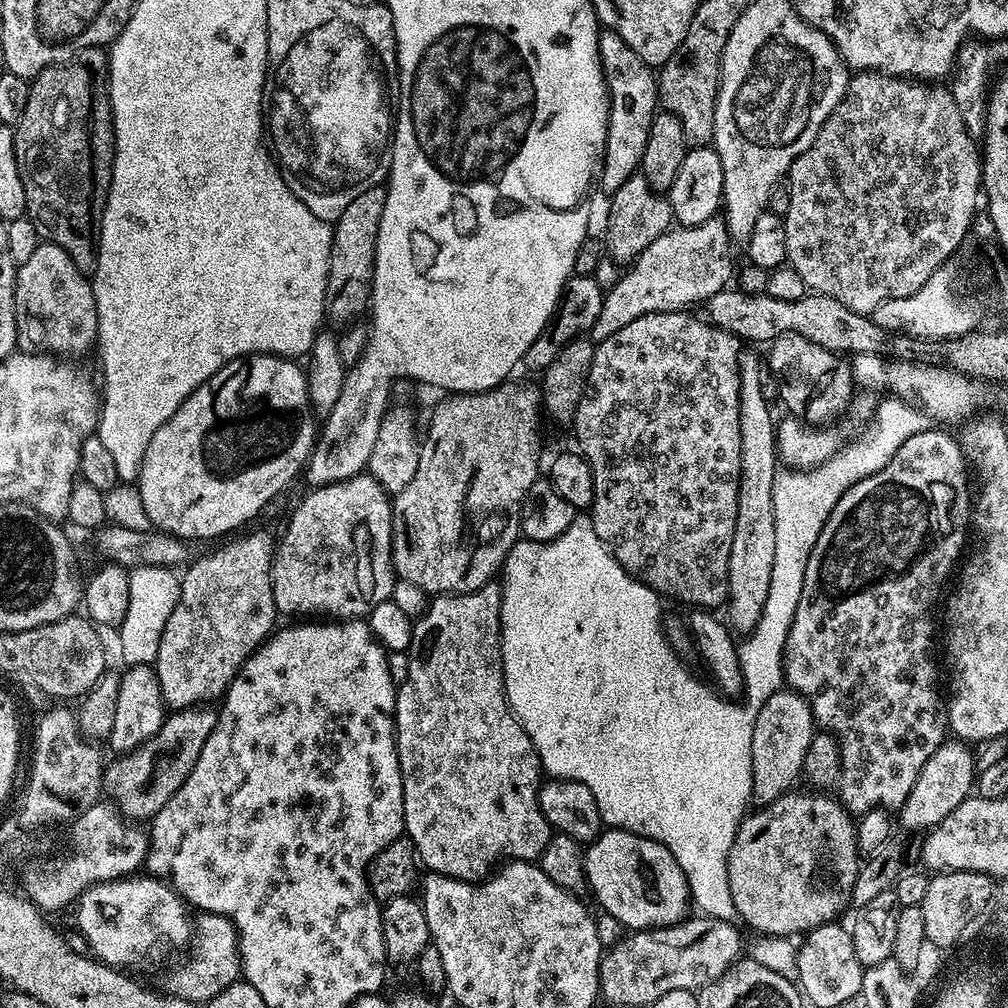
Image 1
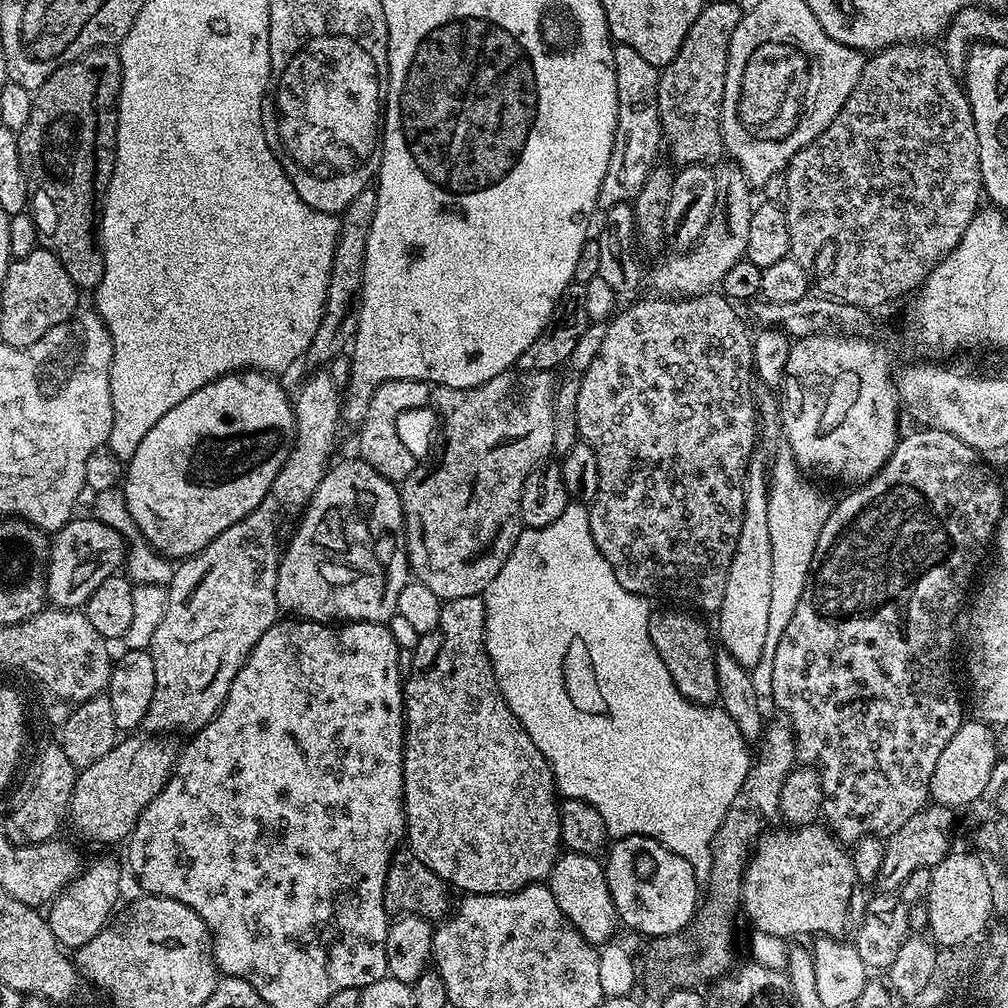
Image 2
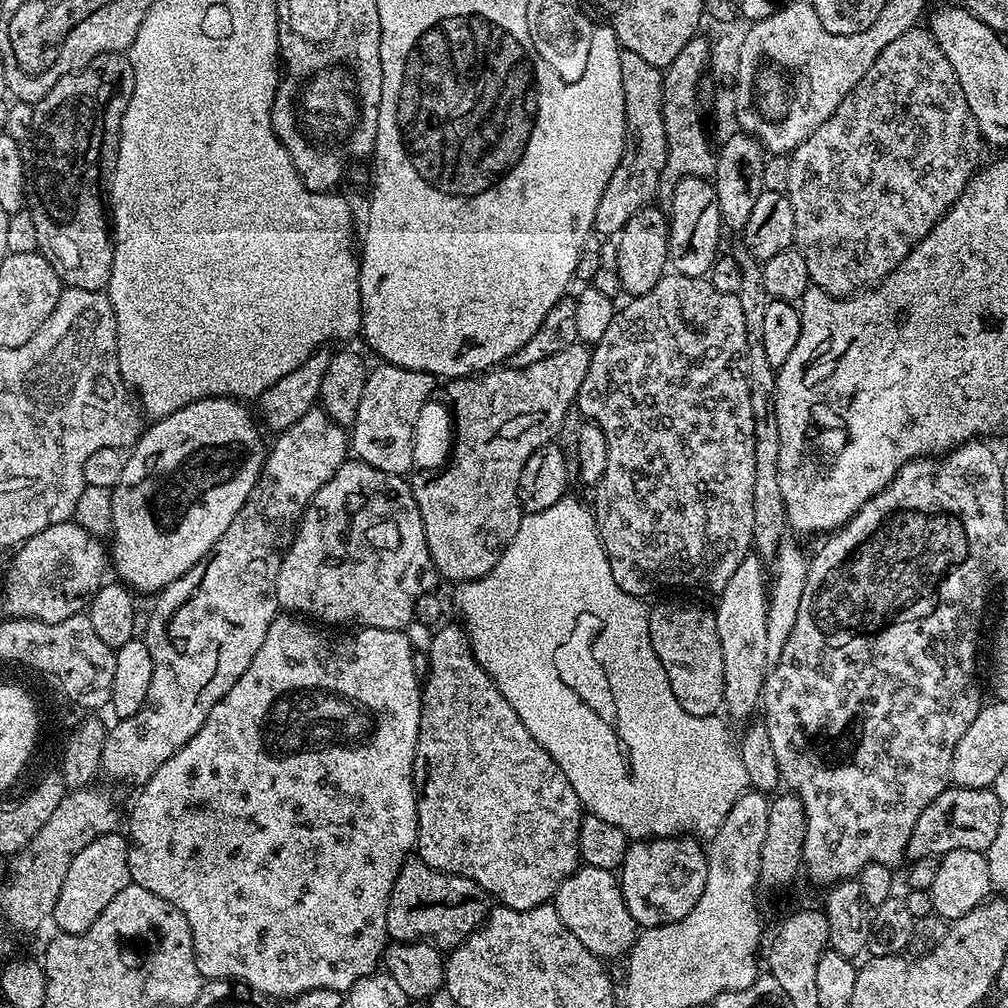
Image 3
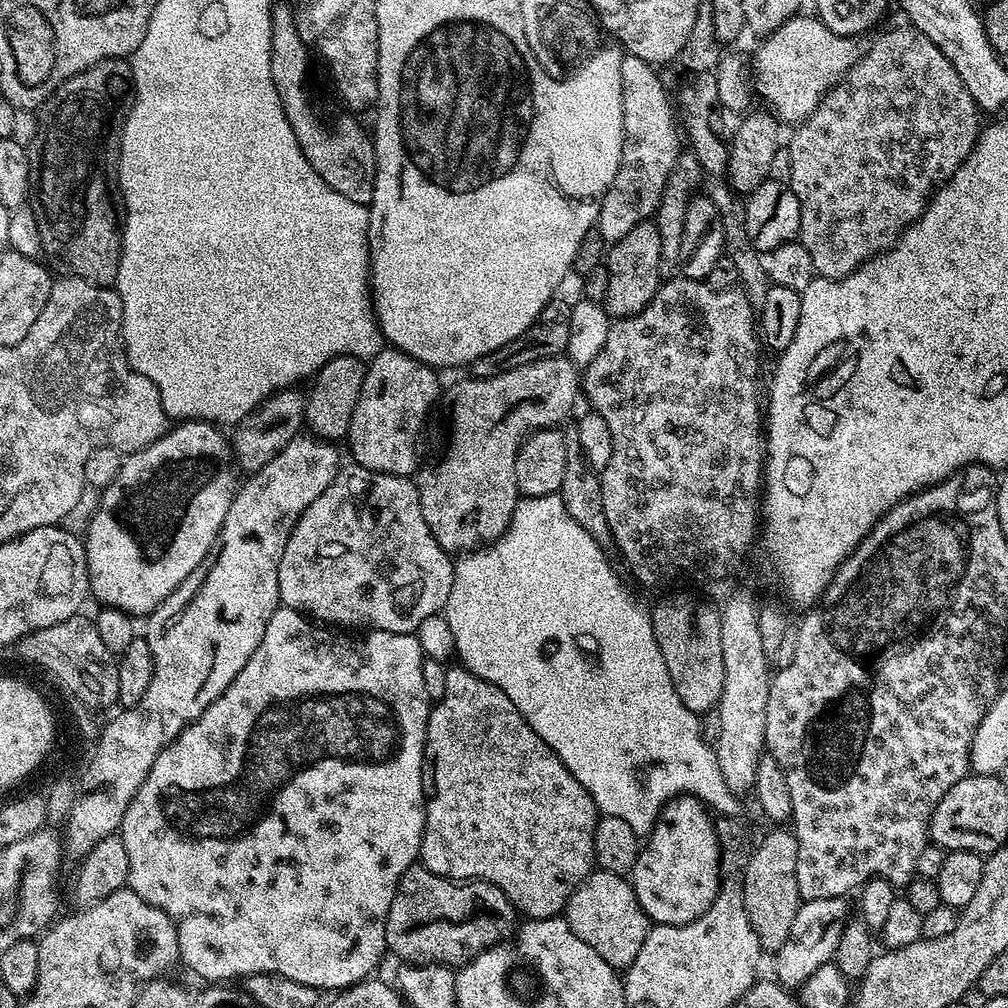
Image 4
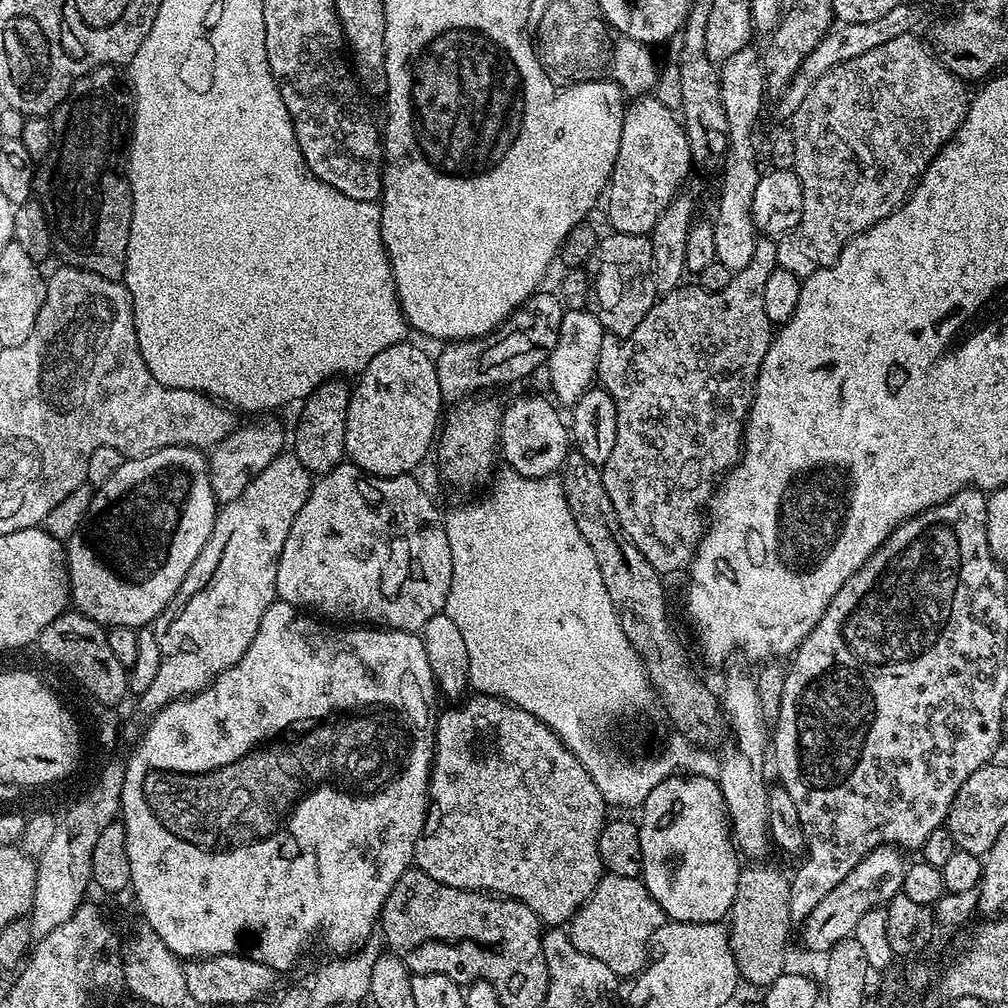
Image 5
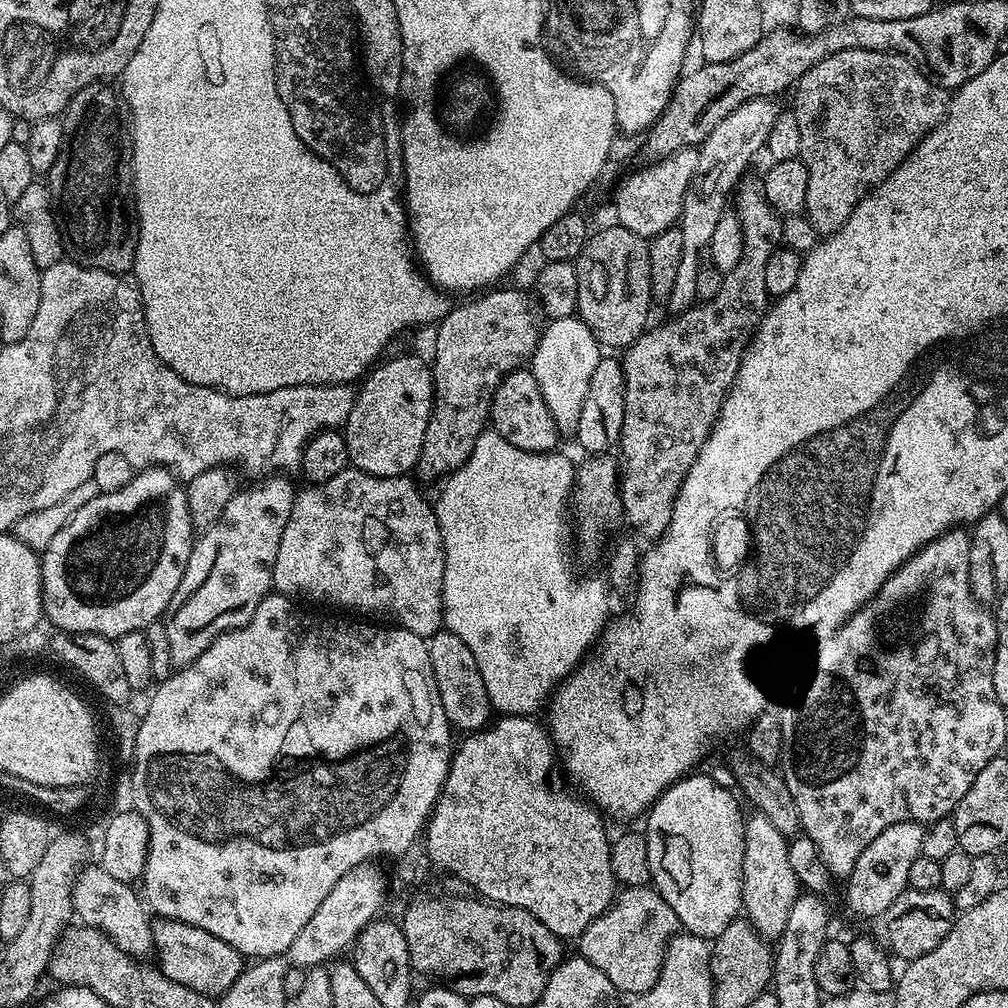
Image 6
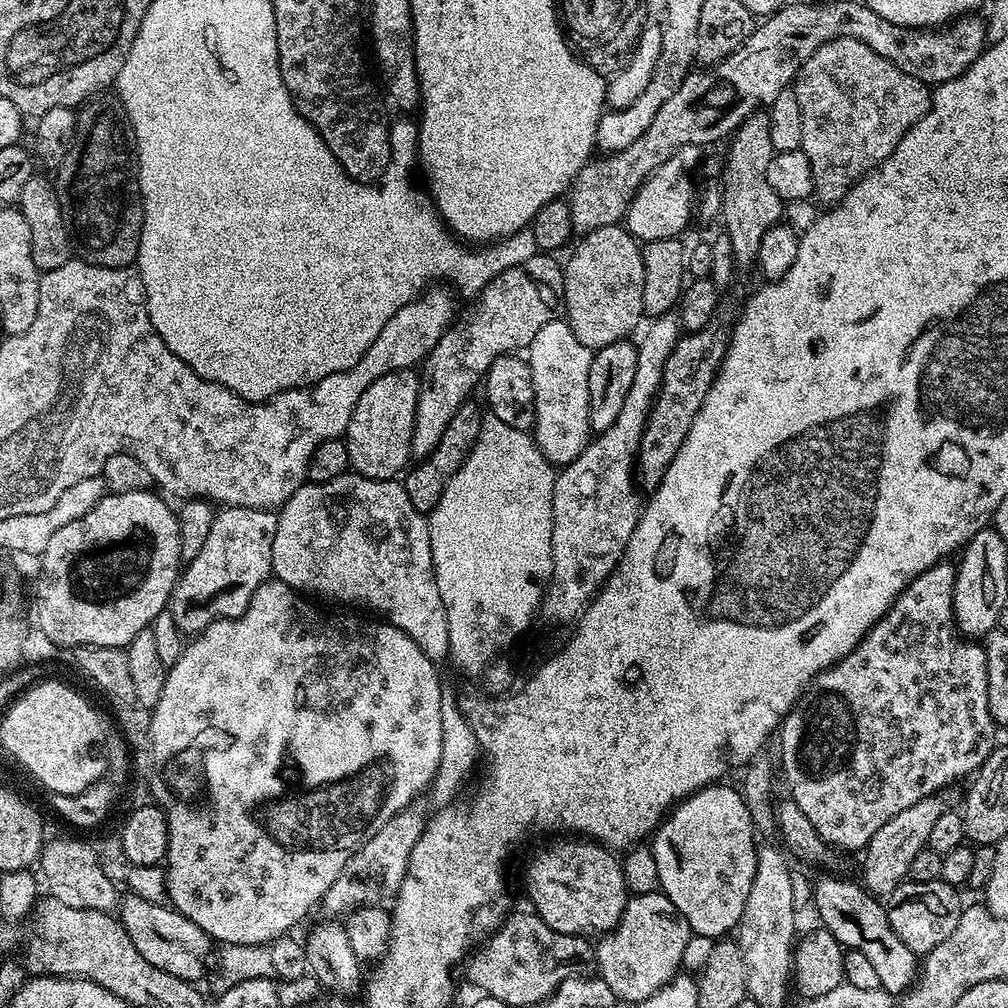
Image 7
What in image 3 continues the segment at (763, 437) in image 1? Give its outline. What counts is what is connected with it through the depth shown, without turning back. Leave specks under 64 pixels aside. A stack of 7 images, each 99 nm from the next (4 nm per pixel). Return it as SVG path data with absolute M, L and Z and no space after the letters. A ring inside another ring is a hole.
M749 554L742 562L742 566L738 566L738 570L734 570L734 574L730 577L730 582L726 582L726 590L718 593L720 600L714 607L714 615L717 622L717 630L719 641L722 646L722 661L725 666L725 694L723 707L728 710L729 714L736 720L747 721L752 711L759 709L762 704L764 695L764 680L768 677L770 671L770 659L768 653L770 647L767 640L767 610L769 602L769 593L766 585L766 576L764 580L764 572L766 566L755 554Z

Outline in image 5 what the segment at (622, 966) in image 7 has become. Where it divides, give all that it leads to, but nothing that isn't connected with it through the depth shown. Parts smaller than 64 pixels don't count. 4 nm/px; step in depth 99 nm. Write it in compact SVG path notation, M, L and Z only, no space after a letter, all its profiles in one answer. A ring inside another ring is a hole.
M604 874L588 901L572 917L566 931L568 939L578 946L578 950L582 950L582 954L598 958L598 962L610 966L618 978L635 978L643 972L644 965L650 959L653 934L665 922L662 906L654 902L643 879Z

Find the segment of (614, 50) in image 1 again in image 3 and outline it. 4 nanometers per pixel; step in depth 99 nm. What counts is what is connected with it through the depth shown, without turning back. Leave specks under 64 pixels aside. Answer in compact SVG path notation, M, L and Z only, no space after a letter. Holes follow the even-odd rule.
M621 51L620 61L622 62L624 113L626 114L624 153L614 174L610 174L610 182L606 182L606 190L602 190L602 198L598 198L598 210L594 210L592 226L595 235L601 238L619 237L626 222L630 222L630 218L634 218L638 210L649 207L653 203L660 187L662 170L666 166L668 153L666 126L662 118L663 71L650 66L646 58L638 58L638 54L633 52Z

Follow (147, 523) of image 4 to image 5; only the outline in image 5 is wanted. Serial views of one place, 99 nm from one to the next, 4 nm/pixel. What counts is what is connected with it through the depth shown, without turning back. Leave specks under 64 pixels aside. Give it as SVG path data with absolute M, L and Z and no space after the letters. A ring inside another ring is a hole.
M170 446L145 456L125 459L124 464L118 466L118 470L114 470L114 475L111 478L106 478L106 482L95 489L87 516L78 526L78 530L74 530L74 534L66 542L70 600L75 611L82 613L83 616L94 622L103 624L105 629L126 626L139 630L151 625L156 617L162 614L162 610L166 610L166 606L182 586L182 578L186 578L186 570L190 570L190 566L194 566L194 558L198 558L198 554L202 554L202 546L206 546L206 538L210 538L210 530L216 521L217 511L218 501L208 477L208 456L201 449Z

